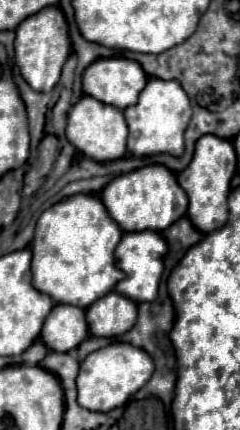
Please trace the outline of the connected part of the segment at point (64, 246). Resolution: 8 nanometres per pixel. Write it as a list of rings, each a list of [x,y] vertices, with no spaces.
[[[75,194],[59,204],[47,208],[35,228],[35,238],[31,242],[31,252],[33,252],[33,286],[35,290],[51,296],[57,304],[71,304],[79,308],[91,306],[91,302],[103,298],[103,294],[109,294],[119,278],[123,278],[123,272],[115,266],[115,246],[121,240],[121,230],[111,222],[111,216],[107,210],[103,210],[103,202],[93,196],[93,194]]]

